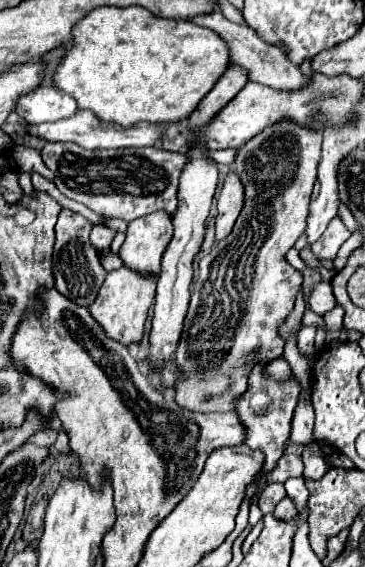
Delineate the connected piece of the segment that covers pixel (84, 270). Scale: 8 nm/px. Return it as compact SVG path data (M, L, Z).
M70 209L60 211L56 223L56 245L54 245L54 259L52 259L54 287L64 297L68 297L70 301L82 307L90 307L90 303L94 303L98 289L106 277L106 269L100 263L100 251L88 239L90 231L92 231L92 223L86 217Z

